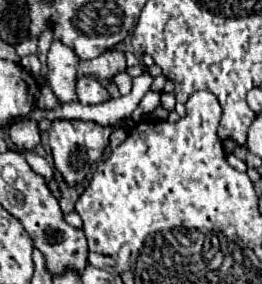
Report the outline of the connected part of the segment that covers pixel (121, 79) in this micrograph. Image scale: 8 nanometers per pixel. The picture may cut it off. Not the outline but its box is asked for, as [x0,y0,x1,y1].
[114,72,132,96]

